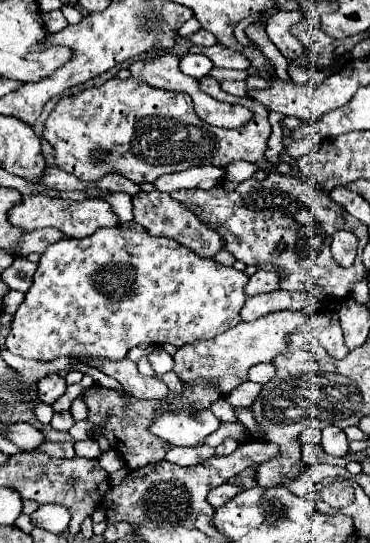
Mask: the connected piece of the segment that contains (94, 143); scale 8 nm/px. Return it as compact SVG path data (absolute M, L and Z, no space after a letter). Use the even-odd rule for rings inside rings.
M211 75L203 77L199 87L203 93L209 93L219 101L249 107L253 119L237 129L209 127L195 115L187 93L153 89L131 77L125 81L111 77L101 87L91 87L77 95L63 97L47 117L43 137L55 151L55 167L73 173L81 181L97 181L103 175L121 173L125 179L141 185L145 181L153 183L165 173L177 173L197 165L227 167L239 159L249 163L261 161L271 135L267 107L251 97L235 97L221 91L219 81ZM95 149L105 149L111 155L105 161L95 163L91 159Z

